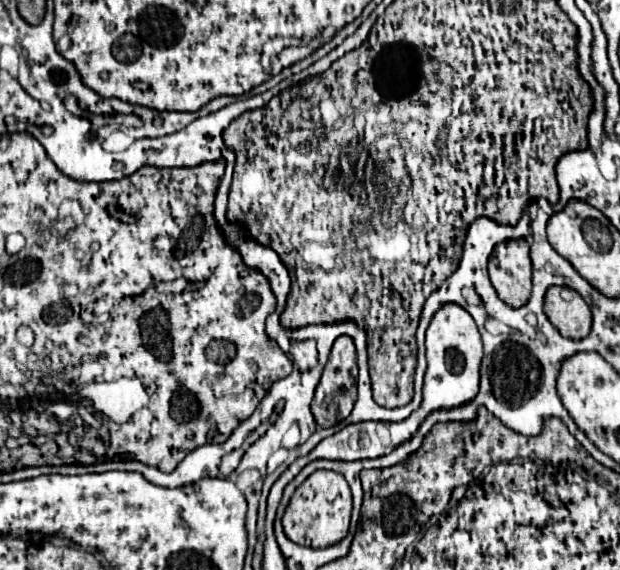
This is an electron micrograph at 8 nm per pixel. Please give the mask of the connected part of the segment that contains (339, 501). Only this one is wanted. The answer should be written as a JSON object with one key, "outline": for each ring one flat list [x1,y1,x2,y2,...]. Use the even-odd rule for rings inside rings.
{"outline":[[331,470,313,472,293,494,285,516,283,530,289,540,311,548,325,548,347,536,351,518,351,490,347,480]]}

